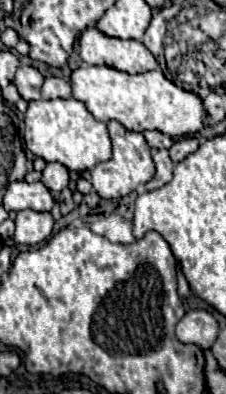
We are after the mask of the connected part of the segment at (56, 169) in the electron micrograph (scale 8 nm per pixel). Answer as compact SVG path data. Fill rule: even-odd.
M54 162L54 164L48 164L46 168L44 168L44 172L42 172L42 184L52 192L52 194L58 194L62 188L66 188L68 186L68 170L62 166L62 164L58 164L58 162Z

